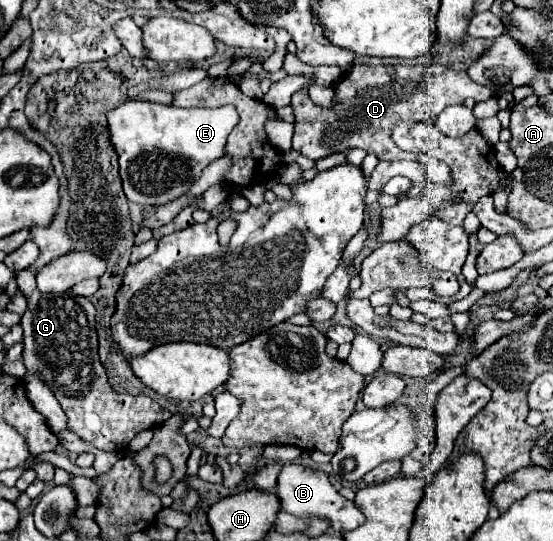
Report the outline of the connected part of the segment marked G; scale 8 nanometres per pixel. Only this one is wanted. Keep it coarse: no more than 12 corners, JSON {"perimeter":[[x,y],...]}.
{"perimeter":[[18,272],[28,372],[68,428],[124,452],[170,412],[110,388],[94,304]]}

